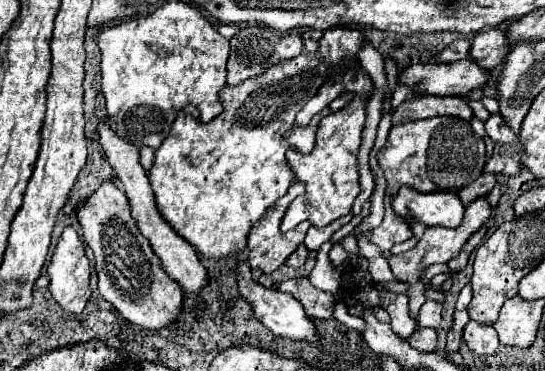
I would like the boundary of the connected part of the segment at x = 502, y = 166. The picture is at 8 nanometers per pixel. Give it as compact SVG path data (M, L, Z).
M494 113L484 121L486 135L494 141L494 153L484 165L484 173L504 173L506 177L520 173L520 139L508 129L506 121Z

